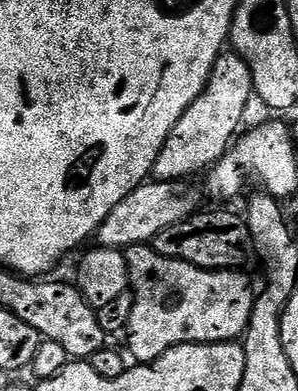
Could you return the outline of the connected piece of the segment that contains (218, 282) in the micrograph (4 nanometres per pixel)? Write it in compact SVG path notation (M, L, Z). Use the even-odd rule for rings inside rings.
M151 244L130 247L126 256L134 306L125 339L128 355L136 363L150 364L175 346L236 341L243 336L257 293L243 272L197 268L161 256Z

